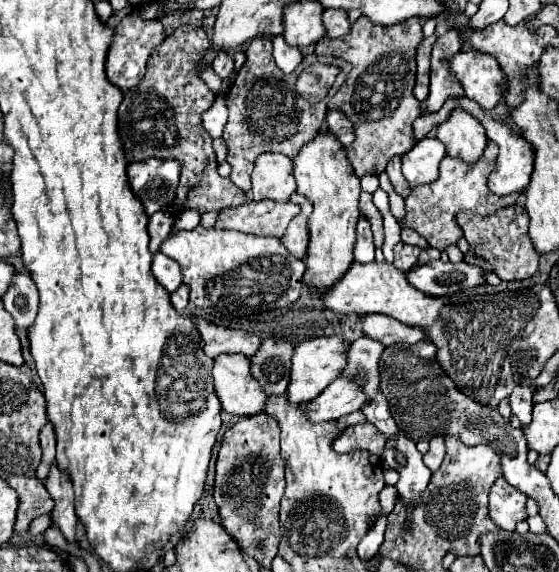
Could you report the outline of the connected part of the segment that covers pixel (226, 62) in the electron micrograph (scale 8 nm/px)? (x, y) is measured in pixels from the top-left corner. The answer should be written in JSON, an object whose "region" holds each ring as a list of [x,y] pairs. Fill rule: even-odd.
{"region":[[[220,53],[214,63],[212,63],[212,69],[218,77],[230,77],[234,73],[234,59],[230,53]]]}

